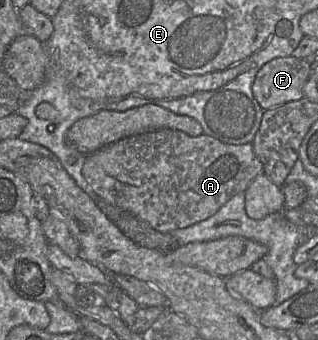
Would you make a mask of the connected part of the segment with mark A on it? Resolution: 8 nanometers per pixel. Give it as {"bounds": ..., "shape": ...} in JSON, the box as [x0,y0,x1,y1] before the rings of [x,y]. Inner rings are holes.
{"bounds":[82,129,263,233],"shape":[[[160,129],[121,139],[87,155],[82,167],[83,177],[100,198],[132,213],[162,233],[209,218],[231,197],[244,192],[261,173],[263,165],[252,143],[227,144],[209,135],[192,137],[174,129]]]}

